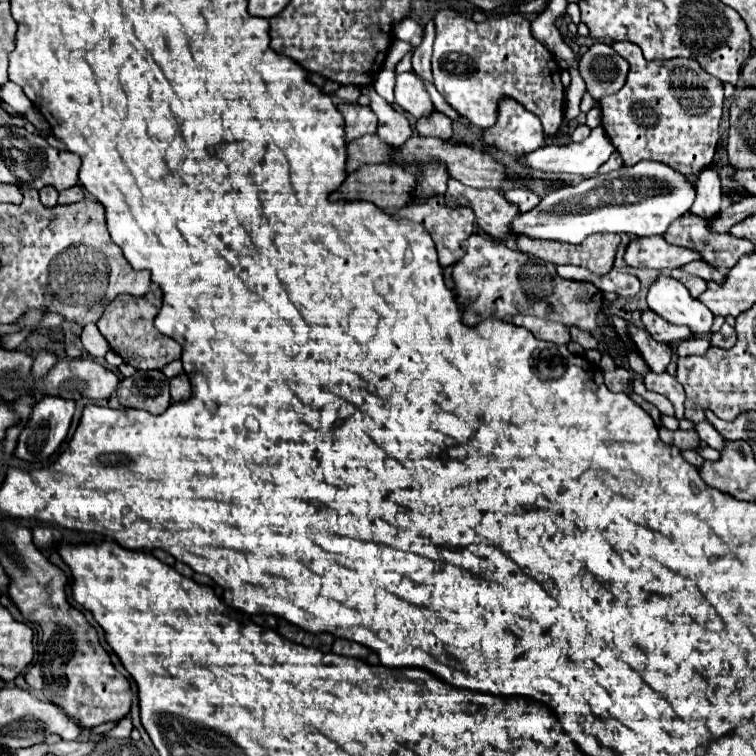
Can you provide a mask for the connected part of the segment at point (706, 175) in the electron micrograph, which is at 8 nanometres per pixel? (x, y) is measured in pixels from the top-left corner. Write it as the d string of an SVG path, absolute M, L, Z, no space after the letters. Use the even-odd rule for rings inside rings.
M712 168L700 172L698 182L696 182L696 190L698 190L696 202L690 212L694 216L706 218L706 220L716 218L716 214L720 212L720 206L722 206L722 190L720 190L718 174Z

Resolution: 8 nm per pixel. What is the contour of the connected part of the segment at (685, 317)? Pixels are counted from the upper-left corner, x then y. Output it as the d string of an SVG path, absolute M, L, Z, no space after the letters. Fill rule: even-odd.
M662 272L648 290L648 306L672 324L686 324L692 334L708 334L714 320L712 312L692 298L682 282Z

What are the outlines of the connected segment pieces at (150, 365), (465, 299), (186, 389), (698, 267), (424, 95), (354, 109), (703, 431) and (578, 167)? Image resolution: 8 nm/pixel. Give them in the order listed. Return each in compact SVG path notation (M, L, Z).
M154 286L154 290L150 290L150 294L142 296L142 298L132 298L130 294L120 294L120 298L114 298L106 306L104 324L102 324L102 320L98 322L98 328L100 328L102 336L108 340L108 344L112 346L112 350L116 354L120 354L126 364L134 364L134 368L138 368L138 370L158 370L158 368L166 366L168 362L180 360L182 346L176 340L160 334L154 328L154 318L160 312L160 306L162 306L162 292L158 286Z
M472 234L464 242L468 258L464 266L454 266L456 300L466 306L464 324L476 326L484 320L510 320L514 314L532 314L562 322L564 326L578 326L580 330L594 332L600 328L598 312L602 308L602 294L588 282L564 280L556 274L552 262L508 248L504 242L492 242L480 234Z
M184 372L170 380L170 394L172 394L172 402L182 402L192 396L192 386Z
M702 260L692 262L692 264L684 266L682 270L688 272L688 274L694 274L694 276L700 276L700 278L704 278L704 280L708 280L708 282L716 282L716 284L724 284L724 280L726 280L724 274L720 274L716 268L708 266L708 264L702 262Z
M404 72L396 78L396 102L398 106L412 114L414 118L424 118L424 116L430 116L436 108L430 100L430 94L424 86L424 82L412 74L412 72Z
M340 104L338 110L346 120L346 140L356 140L364 134L376 134L378 118L370 108L360 104Z
M700 422L700 424L696 424L696 432L698 432L698 436L700 436L700 440L706 444L706 446L710 446L710 448L714 448L714 450L722 450L724 448L724 438L712 428L712 426L708 426L708 422Z
M598 126L580 144L570 142L566 146L542 146L540 150L526 154L524 164L546 174L594 176L612 152L614 146L608 142L602 126Z

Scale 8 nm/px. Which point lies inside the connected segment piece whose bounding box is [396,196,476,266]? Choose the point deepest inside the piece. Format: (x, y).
(449, 227)

